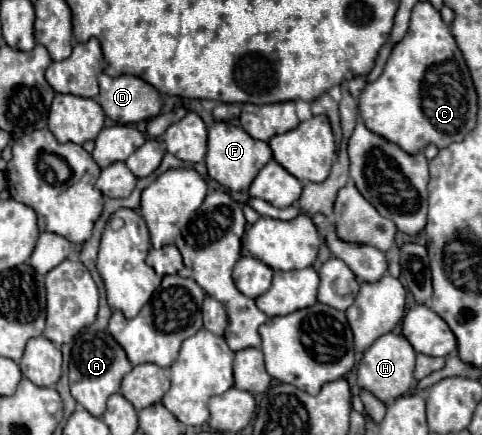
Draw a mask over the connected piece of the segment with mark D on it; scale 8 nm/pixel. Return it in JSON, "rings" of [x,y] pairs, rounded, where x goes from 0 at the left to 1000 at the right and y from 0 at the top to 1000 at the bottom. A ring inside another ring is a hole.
{"rings":[[[212,168],[203,177],[207,214],[199,237],[237,283],[286,283],[315,274],[332,260],[332,214],[299,182],[278,172],[228,177]]]}

